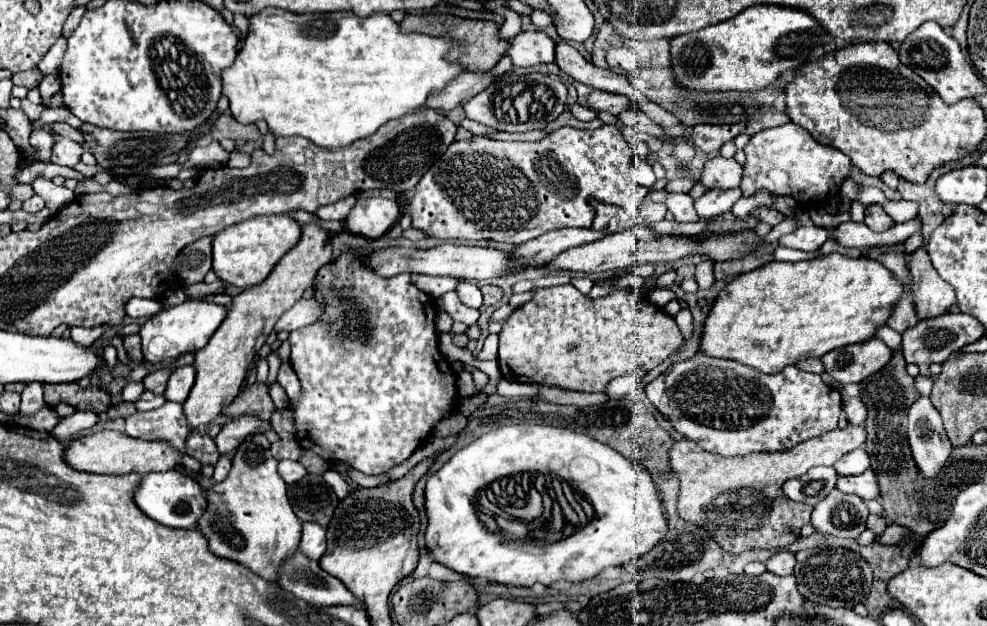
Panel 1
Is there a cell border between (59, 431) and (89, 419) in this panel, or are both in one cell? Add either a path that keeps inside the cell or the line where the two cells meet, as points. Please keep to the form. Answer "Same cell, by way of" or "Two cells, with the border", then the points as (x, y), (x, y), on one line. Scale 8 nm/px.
Same cell, by way of (74, 424)

